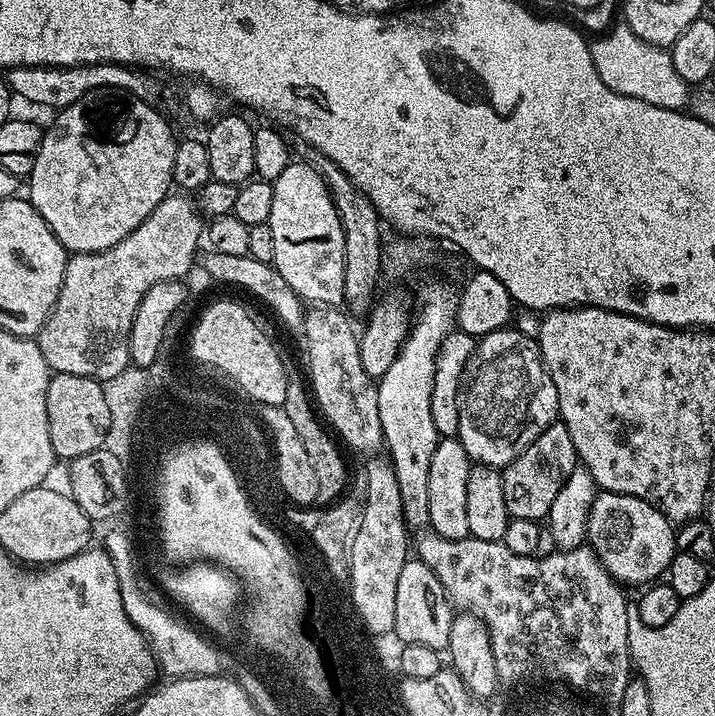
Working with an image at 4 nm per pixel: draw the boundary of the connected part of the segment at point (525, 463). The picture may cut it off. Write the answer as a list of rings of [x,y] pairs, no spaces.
[[[559,422],[551,424],[514,462],[502,469],[502,490],[506,494],[506,510],[511,518],[530,518],[543,521],[547,517],[550,506],[554,506],[554,498],[558,498],[558,490],[566,482],[570,473],[578,467],[574,442],[570,438],[570,430]]]

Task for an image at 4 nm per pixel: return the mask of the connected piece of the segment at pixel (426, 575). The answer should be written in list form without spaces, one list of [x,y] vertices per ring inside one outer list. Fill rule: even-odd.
[[[410,558],[398,578],[398,603],[394,606],[394,636],[404,644],[421,644],[437,650],[447,649],[454,605],[444,592],[438,574],[419,558]]]

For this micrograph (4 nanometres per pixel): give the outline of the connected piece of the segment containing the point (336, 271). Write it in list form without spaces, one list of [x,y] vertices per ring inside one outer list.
[[[293,162],[278,174],[278,178],[272,181],[274,190],[274,202],[270,209],[270,235],[274,238],[274,258],[272,264],[286,278],[286,286],[294,290],[301,301],[309,302],[316,306],[340,306],[344,299],[344,231],[342,222],[338,218],[338,210],[332,201],[332,195],[320,172],[311,163],[299,164]]]

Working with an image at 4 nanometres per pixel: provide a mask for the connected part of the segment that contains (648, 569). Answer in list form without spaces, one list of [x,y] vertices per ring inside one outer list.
[[[603,490],[597,491],[590,506],[586,540],[603,568],[621,586],[647,586],[659,581],[678,551],[674,525],[659,508],[650,506],[650,502],[642,502],[642,498]]]

